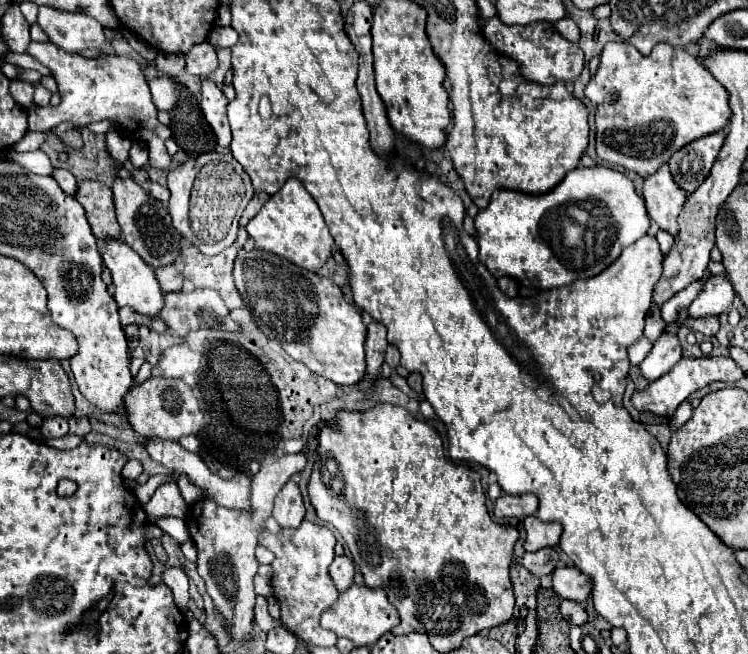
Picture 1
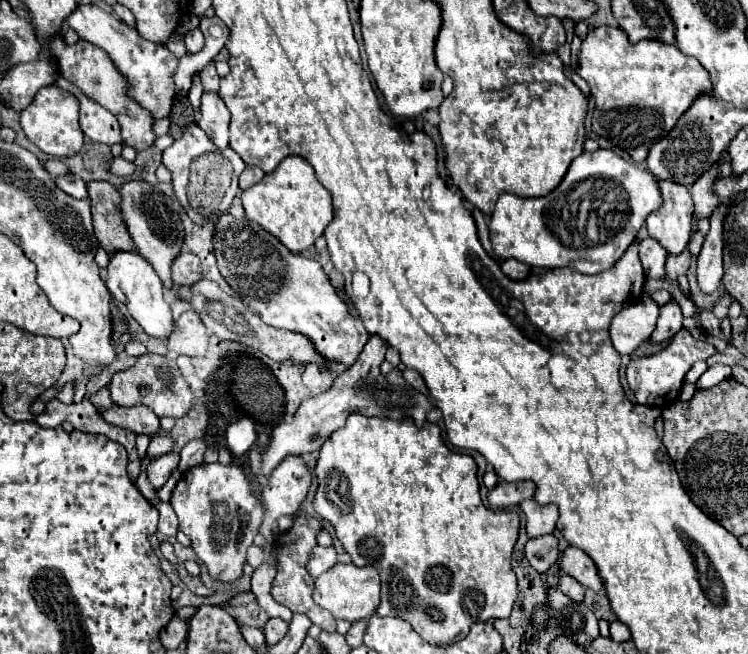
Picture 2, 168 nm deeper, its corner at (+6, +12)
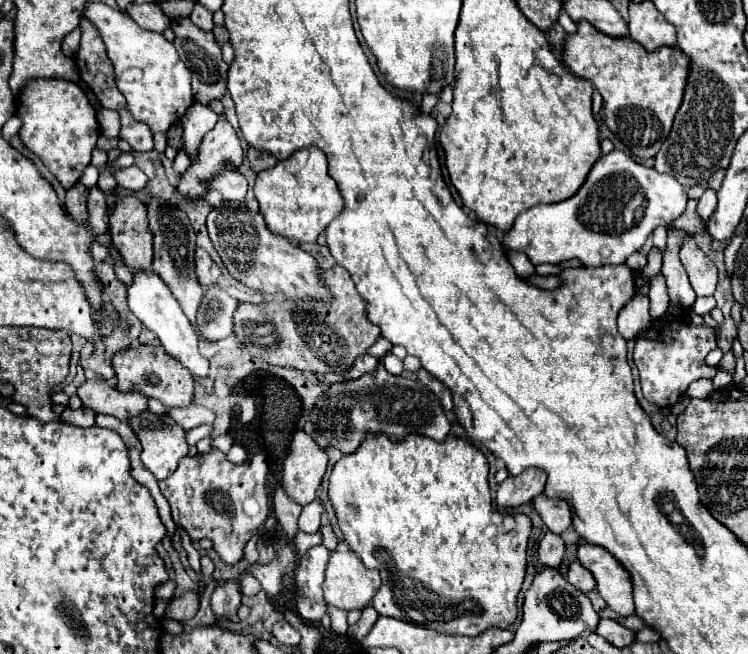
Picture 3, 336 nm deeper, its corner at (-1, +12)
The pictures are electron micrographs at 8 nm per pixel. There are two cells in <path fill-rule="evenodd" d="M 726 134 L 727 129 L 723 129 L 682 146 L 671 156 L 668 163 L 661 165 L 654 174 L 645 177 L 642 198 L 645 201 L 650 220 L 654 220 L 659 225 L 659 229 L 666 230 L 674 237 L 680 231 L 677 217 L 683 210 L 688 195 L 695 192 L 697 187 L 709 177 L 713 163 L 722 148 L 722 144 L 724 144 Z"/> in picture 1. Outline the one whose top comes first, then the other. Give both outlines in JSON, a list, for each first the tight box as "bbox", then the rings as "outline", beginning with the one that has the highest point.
[{"bbox":[668,129,727,195],"outline":[[[727,129],[701,137],[690,144],[682,146],[668,160],[669,169],[675,183],[687,195],[697,190],[711,172],[713,163],[724,144]]]},{"bbox":[642,163,688,237],"outline":[[[664,163],[654,174],[645,177],[642,192],[650,220],[654,220],[659,229],[666,230],[675,237],[680,231],[677,217],[683,210],[688,195],[675,183],[669,163]]]}]

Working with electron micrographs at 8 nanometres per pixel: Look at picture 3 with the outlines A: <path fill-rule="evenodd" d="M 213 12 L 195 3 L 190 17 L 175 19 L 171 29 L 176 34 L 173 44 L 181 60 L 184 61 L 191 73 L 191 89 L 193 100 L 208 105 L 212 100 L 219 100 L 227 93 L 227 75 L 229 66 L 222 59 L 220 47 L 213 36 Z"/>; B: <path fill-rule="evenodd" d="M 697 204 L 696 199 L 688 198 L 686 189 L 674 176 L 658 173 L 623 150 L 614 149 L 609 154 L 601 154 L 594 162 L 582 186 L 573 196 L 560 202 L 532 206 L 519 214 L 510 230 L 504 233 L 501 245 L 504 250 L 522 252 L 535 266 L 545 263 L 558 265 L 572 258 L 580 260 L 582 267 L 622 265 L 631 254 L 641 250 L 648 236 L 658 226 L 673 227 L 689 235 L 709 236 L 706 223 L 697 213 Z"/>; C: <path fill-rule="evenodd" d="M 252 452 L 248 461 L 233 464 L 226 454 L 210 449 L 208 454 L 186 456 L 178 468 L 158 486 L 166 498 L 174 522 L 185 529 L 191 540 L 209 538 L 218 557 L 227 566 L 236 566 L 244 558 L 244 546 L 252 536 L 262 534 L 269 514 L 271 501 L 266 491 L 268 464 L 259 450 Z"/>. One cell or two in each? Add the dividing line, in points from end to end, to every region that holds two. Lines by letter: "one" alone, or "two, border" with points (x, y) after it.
A: two, border (189, 17), (203, 31), (212, 32)
B: two, border (689, 198), (685, 202), (685, 208), (680, 215), (667, 225)
C: one

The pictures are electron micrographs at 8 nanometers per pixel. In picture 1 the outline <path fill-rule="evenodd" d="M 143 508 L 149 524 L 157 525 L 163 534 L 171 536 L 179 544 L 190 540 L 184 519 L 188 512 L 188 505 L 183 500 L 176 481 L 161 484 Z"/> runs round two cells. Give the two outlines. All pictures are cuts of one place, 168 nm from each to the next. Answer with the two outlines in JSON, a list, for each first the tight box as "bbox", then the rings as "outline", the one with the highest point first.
[{"bbox":[143,481,188,526],"outline":[[[176,481],[161,484],[143,508],[147,521],[152,526],[156,526],[156,523],[164,517],[184,519],[188,512],[188,505],[183,500]]]},{"bbox":[156,517,190,544],"outline":[[[164,517],[156,523],[158,528],[161,528],[162,533],[174,538],[179,544],[184,544],[190,540],[186,521],[183,518]]]}]

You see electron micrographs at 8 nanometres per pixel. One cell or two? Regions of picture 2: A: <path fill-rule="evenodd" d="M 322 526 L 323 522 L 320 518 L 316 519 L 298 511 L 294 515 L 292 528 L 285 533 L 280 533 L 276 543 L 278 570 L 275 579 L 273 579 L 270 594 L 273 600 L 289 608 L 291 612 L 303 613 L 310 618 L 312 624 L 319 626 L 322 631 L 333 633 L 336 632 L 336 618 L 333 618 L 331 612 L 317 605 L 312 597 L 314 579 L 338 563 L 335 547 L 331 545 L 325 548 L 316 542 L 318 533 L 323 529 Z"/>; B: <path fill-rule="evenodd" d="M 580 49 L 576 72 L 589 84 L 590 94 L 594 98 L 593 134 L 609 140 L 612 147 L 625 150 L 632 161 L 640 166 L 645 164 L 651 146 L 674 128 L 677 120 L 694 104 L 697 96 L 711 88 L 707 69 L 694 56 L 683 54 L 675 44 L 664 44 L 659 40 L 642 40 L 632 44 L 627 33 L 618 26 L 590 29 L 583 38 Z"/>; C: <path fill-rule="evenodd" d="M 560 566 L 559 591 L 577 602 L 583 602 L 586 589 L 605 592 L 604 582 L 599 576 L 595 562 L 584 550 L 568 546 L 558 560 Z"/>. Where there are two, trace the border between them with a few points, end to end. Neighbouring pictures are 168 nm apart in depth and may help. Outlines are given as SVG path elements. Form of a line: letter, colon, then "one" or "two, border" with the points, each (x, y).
A: two, border (317, 544), (310, 551), (305, 564), (306, 571), (313, 579)
B: one
C: two, border (561, 574), (566, 573), (574, 577), (585, 589)

